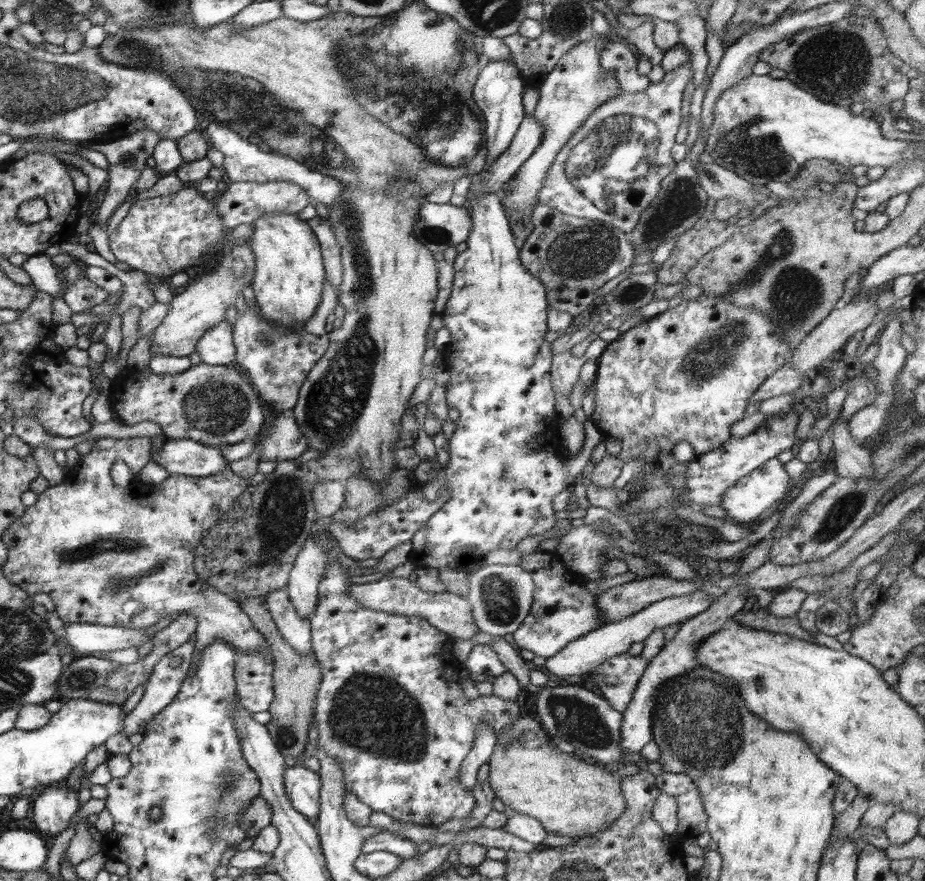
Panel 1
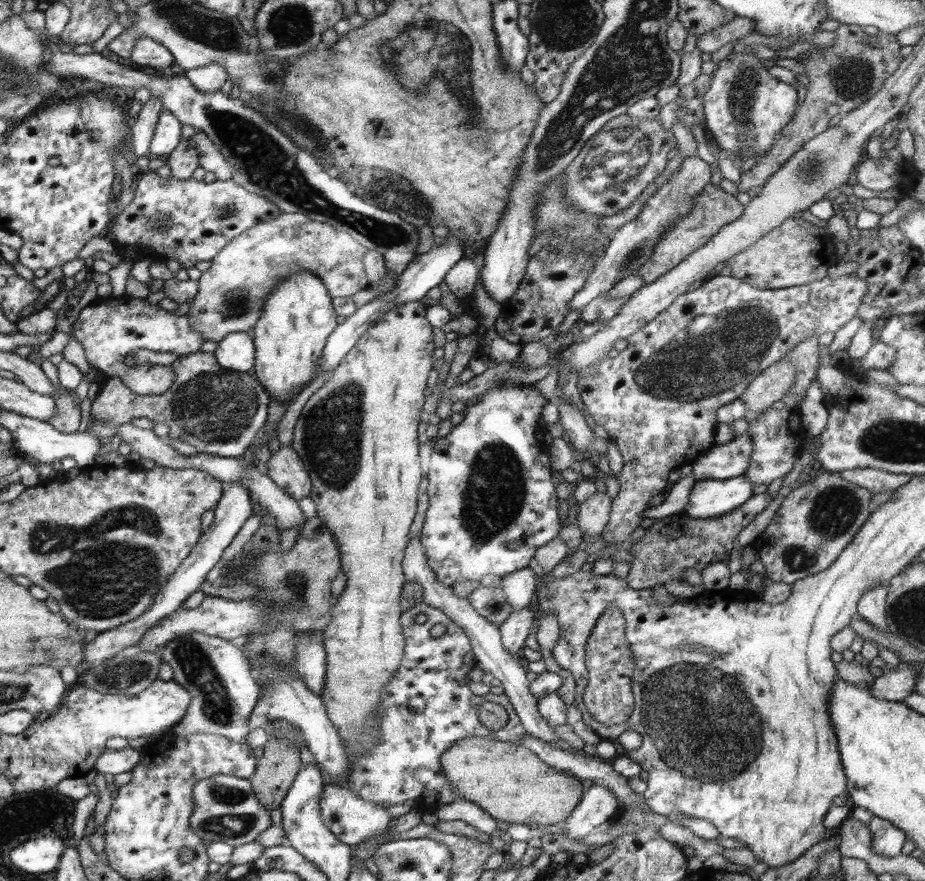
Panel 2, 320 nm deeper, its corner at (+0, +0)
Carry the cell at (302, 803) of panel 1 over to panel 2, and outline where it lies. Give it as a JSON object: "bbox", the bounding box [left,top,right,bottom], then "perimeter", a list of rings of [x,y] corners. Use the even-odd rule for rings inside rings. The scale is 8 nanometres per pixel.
{"bbox":[320,782,393,847],"perimeter":[[[326,782],[320,797],[320,810],[326,826],[338,837],[340,842],[350,847],[364,842],[369,838],[385,834],[393,825],[387,808],[360,798],[348,786],[340,786]]]}

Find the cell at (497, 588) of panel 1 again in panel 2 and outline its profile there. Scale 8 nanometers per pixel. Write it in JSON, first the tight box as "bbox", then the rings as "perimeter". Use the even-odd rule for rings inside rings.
{"bbox":[500,567,539,610],"perimeter":[[[530,567],[511,572],[501,579],[500,588],[504,591],[512,610],[522,610],[526,606],[534,605],[539,578]]]}

